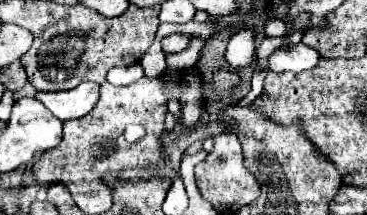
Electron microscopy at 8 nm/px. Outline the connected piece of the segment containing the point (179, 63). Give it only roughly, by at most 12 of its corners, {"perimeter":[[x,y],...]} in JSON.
{"perimeter":[[192,35],[192,43],[176,55],[166,55],[172,69],[186,71],[198,63],[204,41]]}

